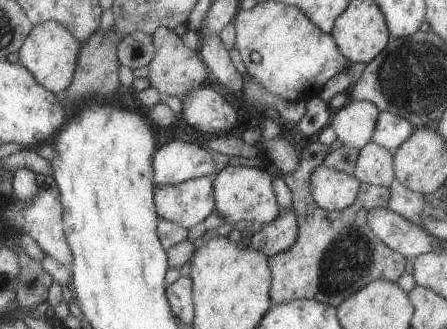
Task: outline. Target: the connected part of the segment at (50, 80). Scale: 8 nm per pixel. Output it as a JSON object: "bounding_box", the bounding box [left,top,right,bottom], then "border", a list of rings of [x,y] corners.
{"bounding_box":[18,20,80,96],"border":[[[47,20],[32,26],[29,35],[25,37],[18,49],[18,63],[33,75],[39,85],[60,96],[71,83],[79,48],[80,43],[68,32],[68,29],[65,29],[64,25]]]}

